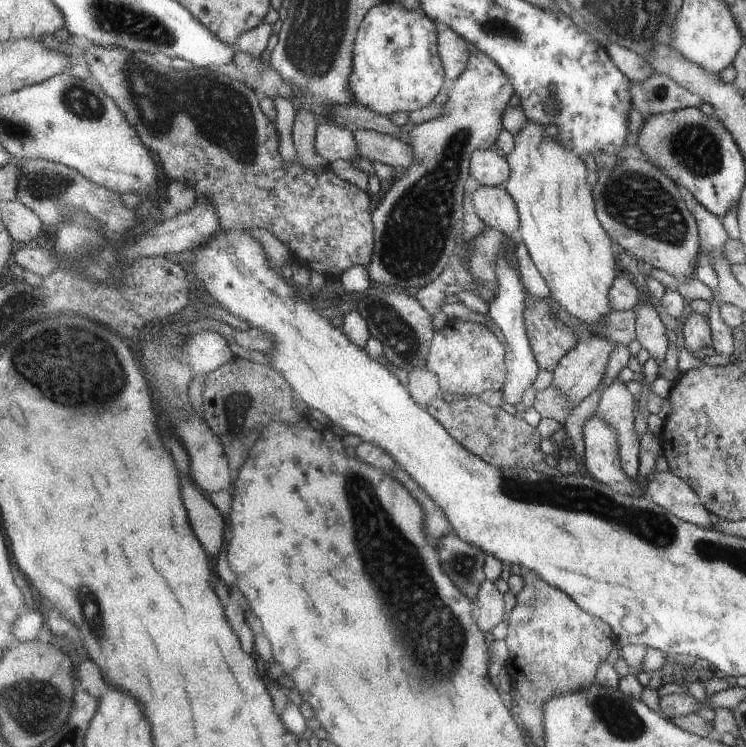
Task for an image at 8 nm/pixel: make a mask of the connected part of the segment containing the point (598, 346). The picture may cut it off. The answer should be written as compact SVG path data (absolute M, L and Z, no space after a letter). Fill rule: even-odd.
M592 335L589 342L581 342L562 359L562 363L554 371L552 384L570 399L570 406L573 409L603 384L605 372L607 372L607 362L609 362L614 348L615 343L609 342L602 336Z

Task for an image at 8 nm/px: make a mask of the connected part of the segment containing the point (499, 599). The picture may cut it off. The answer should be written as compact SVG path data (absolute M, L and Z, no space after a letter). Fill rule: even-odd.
M486 581L480 589L478 600L481 604L479 628L489 635L495 626L499 626L505 620L507 614L505 596L499 592L499 588L493 582Z

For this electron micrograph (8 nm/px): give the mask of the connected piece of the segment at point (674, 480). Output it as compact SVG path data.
M670 471L655 472L648 479L645 497L678 520L707 529L719 522L703 508L695 492Z

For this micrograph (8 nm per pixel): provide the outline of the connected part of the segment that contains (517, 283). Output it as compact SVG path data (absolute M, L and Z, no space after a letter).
M506 257L499 260L497 266L498 280L500 283L500 290L495 300L489 304L490 312L487 314L505 337L506 346L506 368L507 379L504 388L502 399L505 403L517 406L523 400L525 392L533 387L537 374L539 374L538 362L532 352L529 338L526 334L526 322L524 320L526 312L526 301L528 300L526 290L523 287L523 282L520 280L518 269L515 269Z

